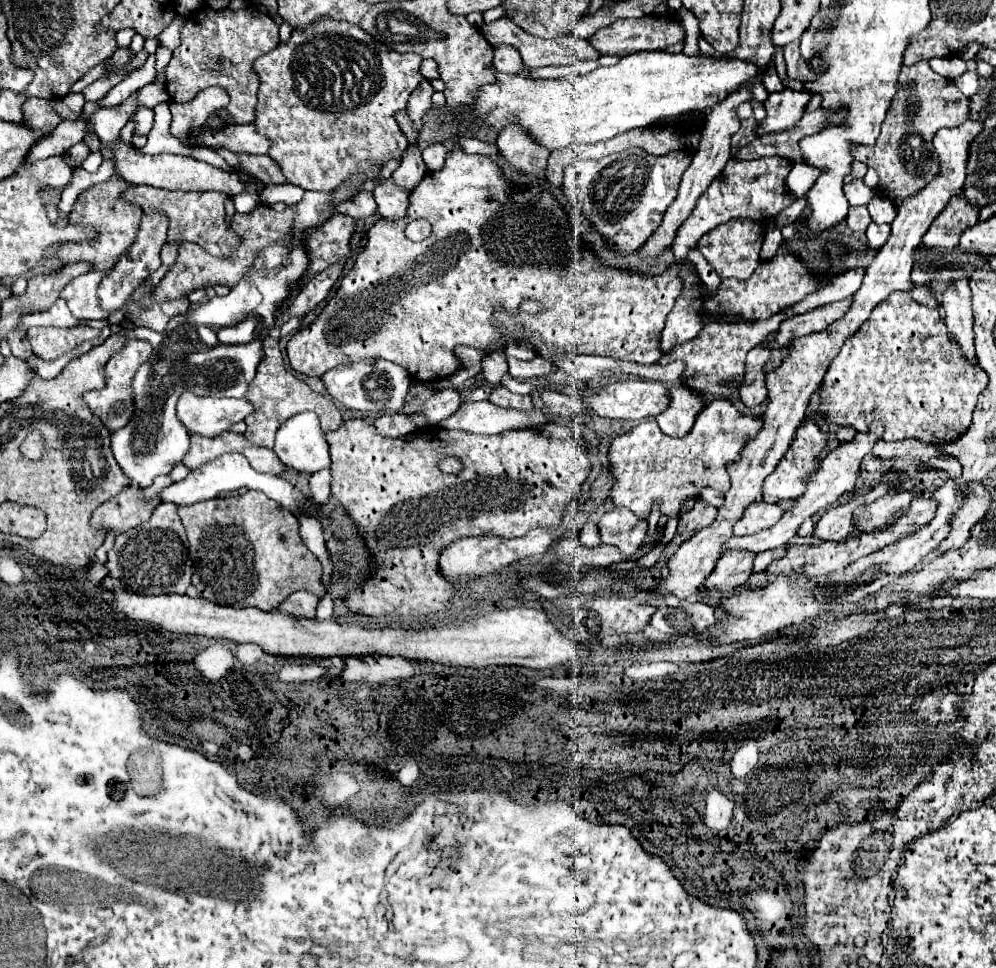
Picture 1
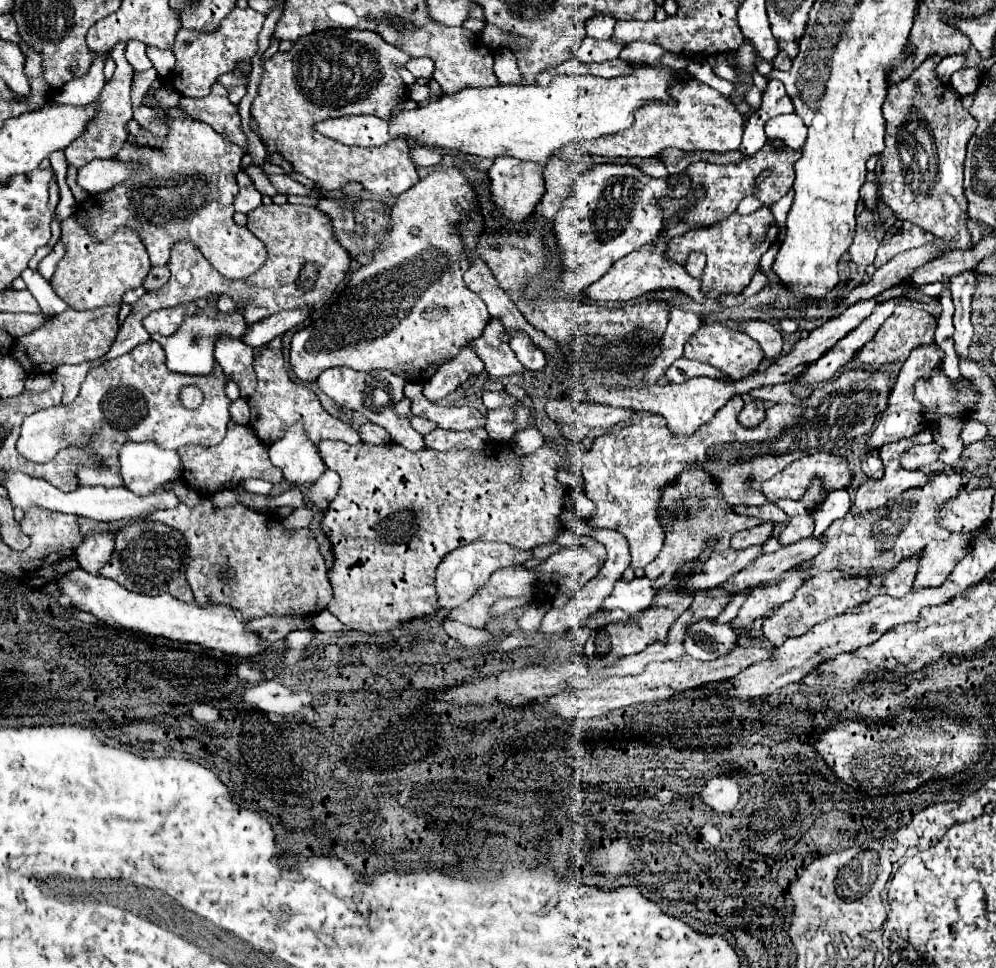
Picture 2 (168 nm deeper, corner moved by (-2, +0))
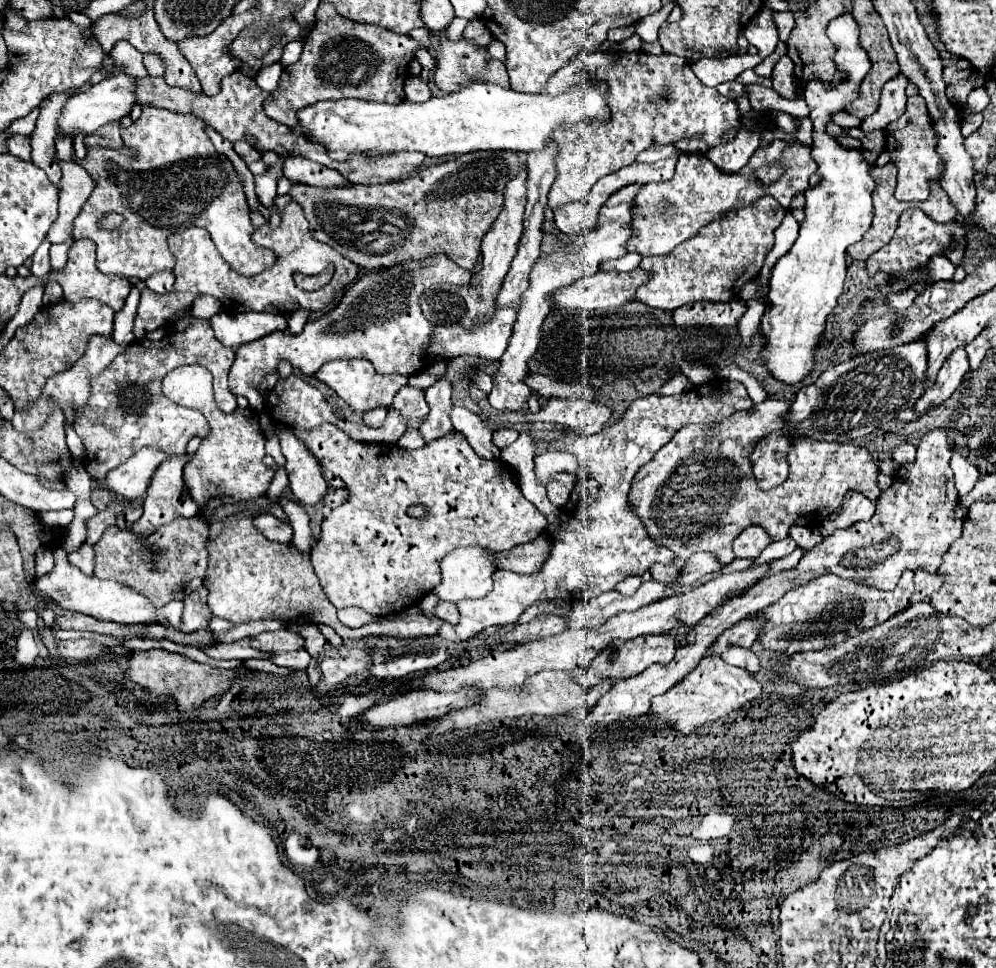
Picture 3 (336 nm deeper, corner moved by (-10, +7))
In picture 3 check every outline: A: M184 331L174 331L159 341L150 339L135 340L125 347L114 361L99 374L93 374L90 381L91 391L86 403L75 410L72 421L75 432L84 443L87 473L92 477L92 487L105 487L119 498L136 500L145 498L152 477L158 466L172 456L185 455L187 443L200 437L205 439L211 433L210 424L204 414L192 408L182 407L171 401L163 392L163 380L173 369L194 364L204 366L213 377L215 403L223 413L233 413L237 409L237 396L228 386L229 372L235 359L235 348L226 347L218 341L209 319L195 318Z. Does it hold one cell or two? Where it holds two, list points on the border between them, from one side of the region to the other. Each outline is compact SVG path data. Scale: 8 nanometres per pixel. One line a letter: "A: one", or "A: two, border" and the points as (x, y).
A: two, border (173, 455), (158, 446), (144, 445), (105, 475), (104, 486)

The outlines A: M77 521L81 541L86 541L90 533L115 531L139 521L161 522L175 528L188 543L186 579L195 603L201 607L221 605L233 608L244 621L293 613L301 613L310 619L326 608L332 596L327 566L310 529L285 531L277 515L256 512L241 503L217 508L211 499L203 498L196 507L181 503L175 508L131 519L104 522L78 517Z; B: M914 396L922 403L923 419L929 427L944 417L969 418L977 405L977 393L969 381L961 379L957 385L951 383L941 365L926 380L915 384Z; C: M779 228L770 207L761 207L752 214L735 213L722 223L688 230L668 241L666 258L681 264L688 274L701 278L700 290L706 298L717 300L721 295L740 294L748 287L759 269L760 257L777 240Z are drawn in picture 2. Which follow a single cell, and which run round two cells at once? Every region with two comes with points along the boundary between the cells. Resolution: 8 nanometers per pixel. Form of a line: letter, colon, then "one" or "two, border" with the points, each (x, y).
A: one
B: one
C: two, border (684, 266), (686, 258), (693, 251), (703, 254), (706, 258), (700, 277)

